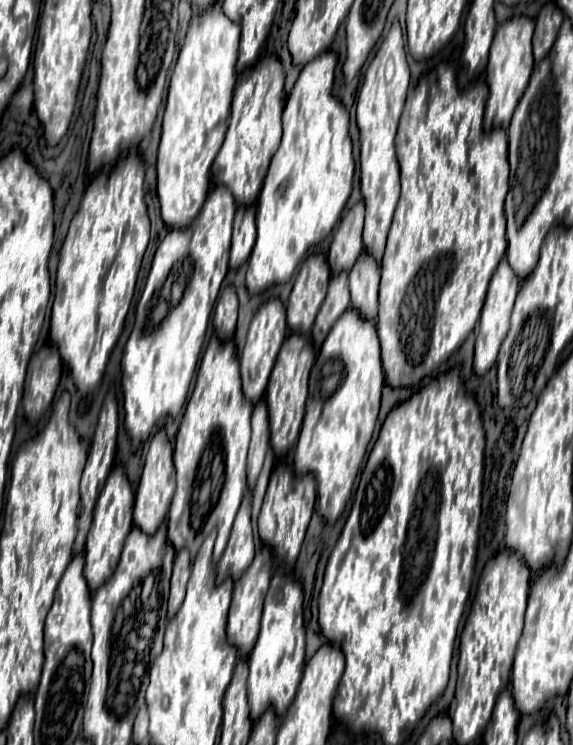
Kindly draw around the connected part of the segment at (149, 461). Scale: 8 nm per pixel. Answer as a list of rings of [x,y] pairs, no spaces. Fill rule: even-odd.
[[[161,430],[153,436],[147,458],[145,458],[143,476],[141,476],[141,482],[139,482],[139,488],[137,488],[137,496],[135,496],[135,512],[133,512],[135,526],[141,528],[145,534],[153,536],[167,518],[167,512],[169,512],[169,506],[171,506],[171,500],[173,500],[173,492],[175,492],[173,444],[167,440],[165,430]]]

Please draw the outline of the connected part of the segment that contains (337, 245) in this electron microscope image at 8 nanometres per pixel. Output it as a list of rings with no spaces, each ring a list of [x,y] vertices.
[[[363,202],[353,206],[341,218],[329,250],[329,268],[333,276],[337,276],[339,272],[349,272],[357,262],[359,254],[363,252],[363,238],[361,238],[363,220],[365,220]]]

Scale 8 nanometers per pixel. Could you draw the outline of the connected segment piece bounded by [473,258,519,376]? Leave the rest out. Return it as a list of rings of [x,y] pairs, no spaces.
[[[503,258],[501,264],[499,264],[499,268],[497,268],[497,272],[491,278],[487,300],[485,300],[483,314],[481,314],[481,320],[479,320],[479,336],[477,336],[477,344],[475,344],[475,362],[473,362],[473,368],[475,368],[477,376],[487,374],[491,370],[491,366],[497,362],[499,346],[501,346],[503,338],[509,332],[509,320],[511,320],[511,310],[513,310],[517,292],[519,292],[519,278],[515,276],[515,272],[511,270],[511,266]]]

